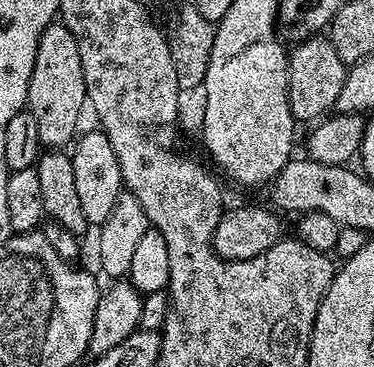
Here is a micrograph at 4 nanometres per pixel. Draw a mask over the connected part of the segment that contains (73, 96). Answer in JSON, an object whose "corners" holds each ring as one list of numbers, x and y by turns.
{"corners":[[61,21,51,23,40,37,36,61,32,65,32,81,28,81,26,102,32,117,36,117,43,148,66,149,75,142,82,110,88,107,86,82,84,65,80,65,80,45,76,45,76,37,72,37]]}

